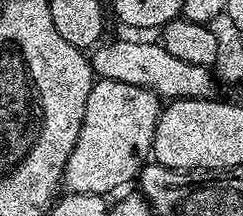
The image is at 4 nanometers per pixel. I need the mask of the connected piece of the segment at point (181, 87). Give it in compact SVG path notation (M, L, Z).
M111 41L108 45L100 44L89 57L91 72L96 78L104 81L129 83L133 87L150 89L160 99L210 98L214 94L211 92L215 89L215 83L217 84L217 77L210 68L177 59L161 43L155 41L154 43L151 41Z

